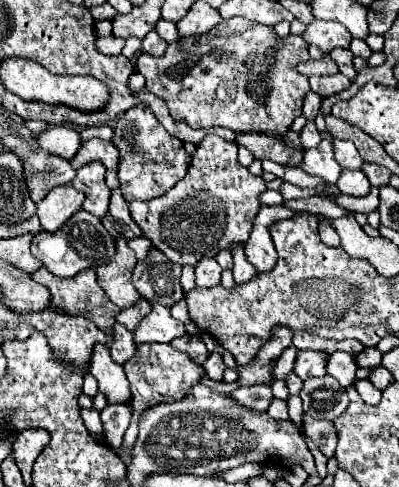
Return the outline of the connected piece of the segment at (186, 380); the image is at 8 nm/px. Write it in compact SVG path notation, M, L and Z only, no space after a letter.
M139 344L137 358L133 358L133 362L125 364L125 374L131 382L133 418L131 418L131 424L125 432L125 440L123 440L123 446L119 450L119 458L125 462L125 466L129 466L131 464L131 450L133 450L133 446L137 442L137 434L139 434L139 430L137 430L139 416L147 408L153 408L161 402L177 402L177 400L189 396L191 388L195 384L199 384L201 378L207 374L205 374L205 368L201 364L195 364L187 354L173 350L169 344Z

